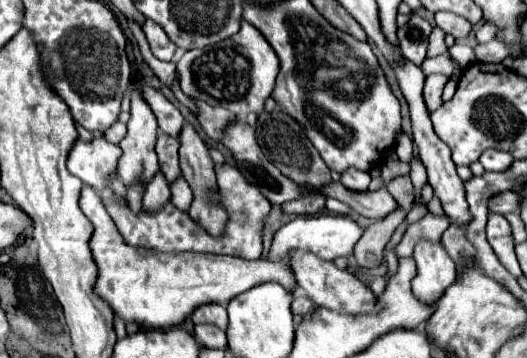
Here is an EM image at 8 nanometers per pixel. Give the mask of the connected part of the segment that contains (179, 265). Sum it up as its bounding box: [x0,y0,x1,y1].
[80,186,296,328]

